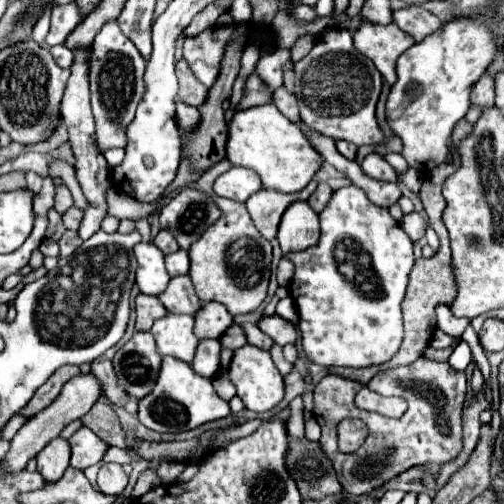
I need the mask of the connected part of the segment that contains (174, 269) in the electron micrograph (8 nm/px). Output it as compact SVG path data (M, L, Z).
M178 249L176 253L166 255L166 271L170 277L178 277L178 275L186 275L190 271L190 257L188 251Z

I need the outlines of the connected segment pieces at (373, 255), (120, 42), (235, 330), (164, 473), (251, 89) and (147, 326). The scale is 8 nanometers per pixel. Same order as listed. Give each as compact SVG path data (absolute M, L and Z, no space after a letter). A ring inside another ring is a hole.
M354 185L334 191L330 203L320 213L320 231L318 245L302 253L288 253L288 259L296 265L288 289L298 305L298 327L306 357L324 367L368 367L390 361L400 349L404 335L400 305L406 295L408 275L414 267L412 239L392 219L388 209L372 205L366 193Z
M116 21L104 25L102 33L98 33L92 43L90 91L100 151L106 151L108 147L126 147L126 127L136 115L136 107L146 93L146 83L142 55L138 53L138 49L134 49L134 43L118 29Z
M232 325L220 339L222 347L228 347L228 349L240 349L242 345L246 345L246 333L240 325Z
M170 461L170 463L162 463L162 465L158 467L156 475L160 477L160 481L162 481L164 485L170 485L170 483L174 483L174 481L180 477L180 473L182 473L184 469L186 469L186 463Z
M252 75L248 79L248 83L246 83L246 93L244 93L244 99L238 105L238 109L250 109L250 107L268 103L268 101L272 101L272 95L264 89L264 85L260 83L260 79L256 75Z
M140 293L136 297L136 331L150 331L152 323L164 317L168 311L154 295Z

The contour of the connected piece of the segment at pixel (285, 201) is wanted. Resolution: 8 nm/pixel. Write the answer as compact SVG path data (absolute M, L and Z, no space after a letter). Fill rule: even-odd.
M312 181L306 189L302 189L298 193L282 193L276 189L262 189L262 191L254 193L254 197L250 197L246 201L246 209L252 217L254 227L262 233L262 237L272 241L276 237L278 223L280 223L284 211L294 201L306 201L314 193L316 185L318 185L318 181Z

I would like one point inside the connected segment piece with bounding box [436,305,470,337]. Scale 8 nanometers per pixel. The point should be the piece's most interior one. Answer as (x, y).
(451, 325)

